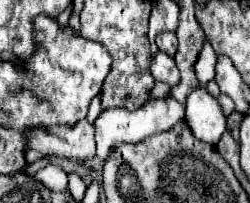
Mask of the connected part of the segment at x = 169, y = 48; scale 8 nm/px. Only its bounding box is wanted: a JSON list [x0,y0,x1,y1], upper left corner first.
[156,32,176,56]

